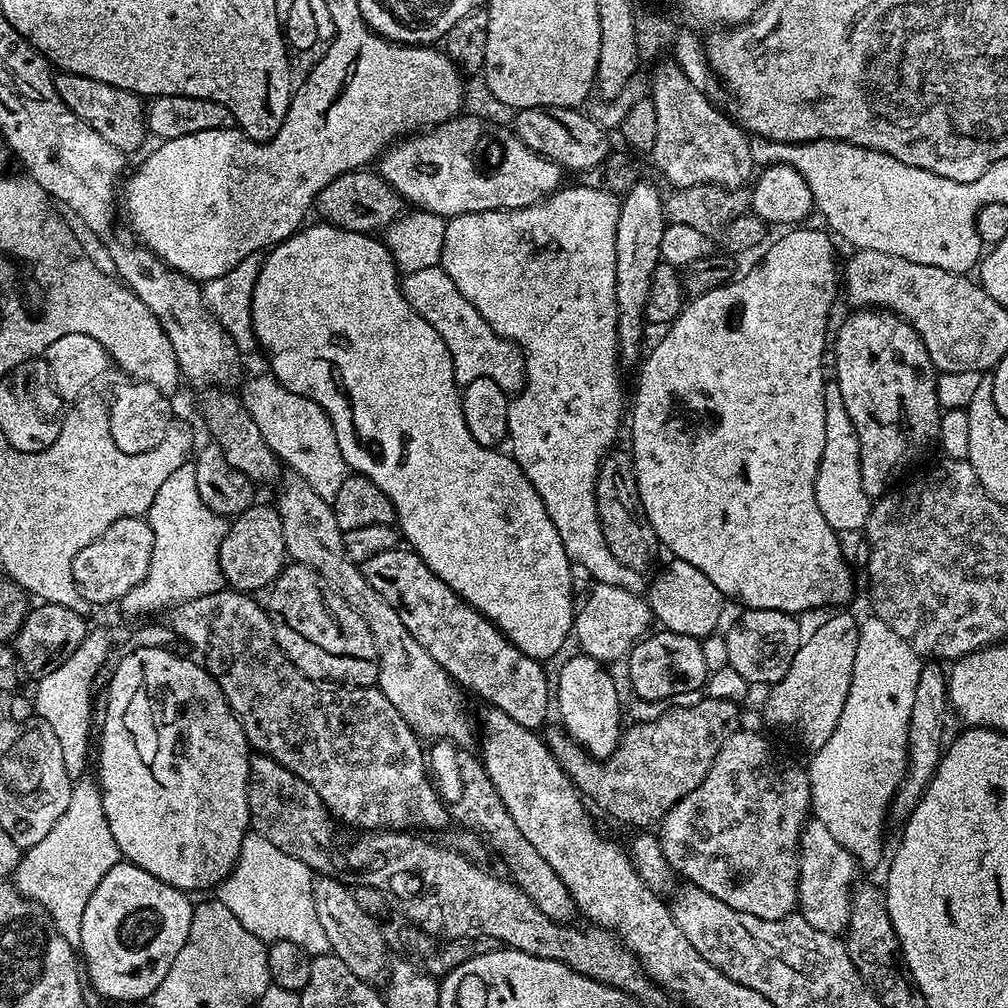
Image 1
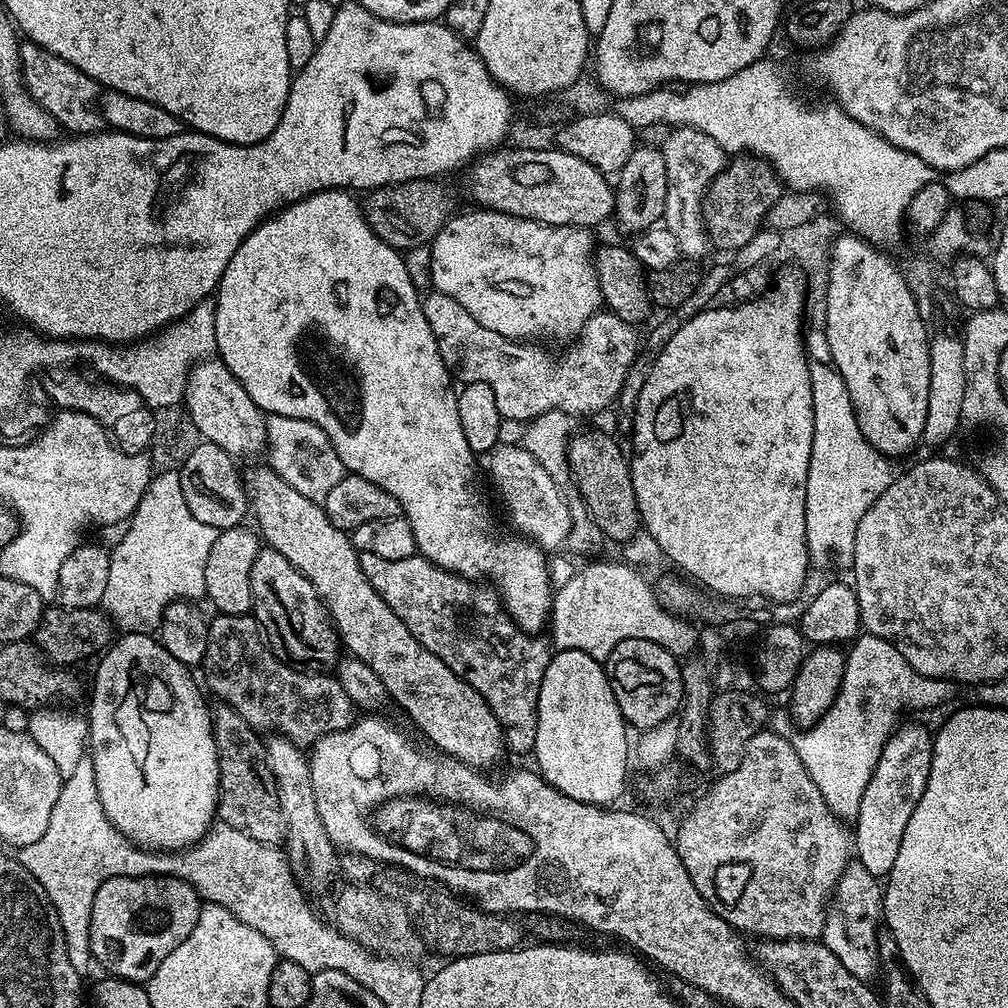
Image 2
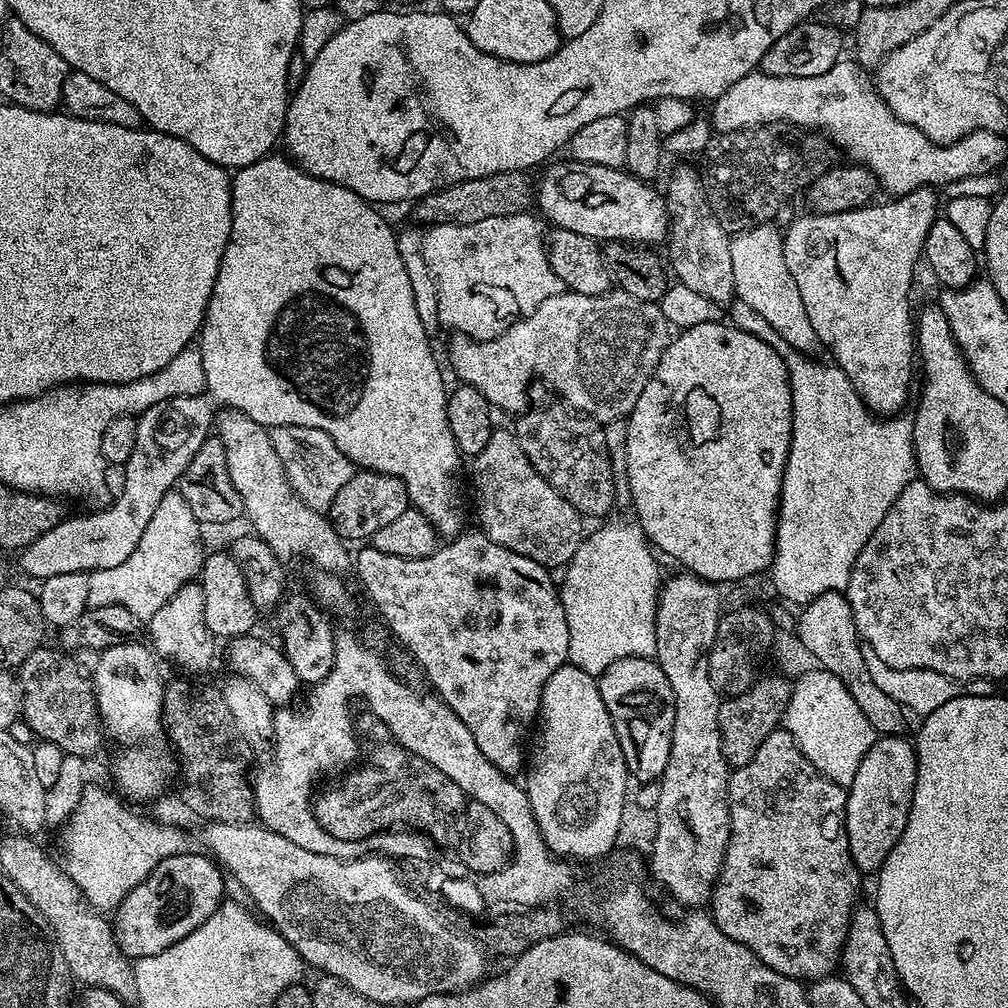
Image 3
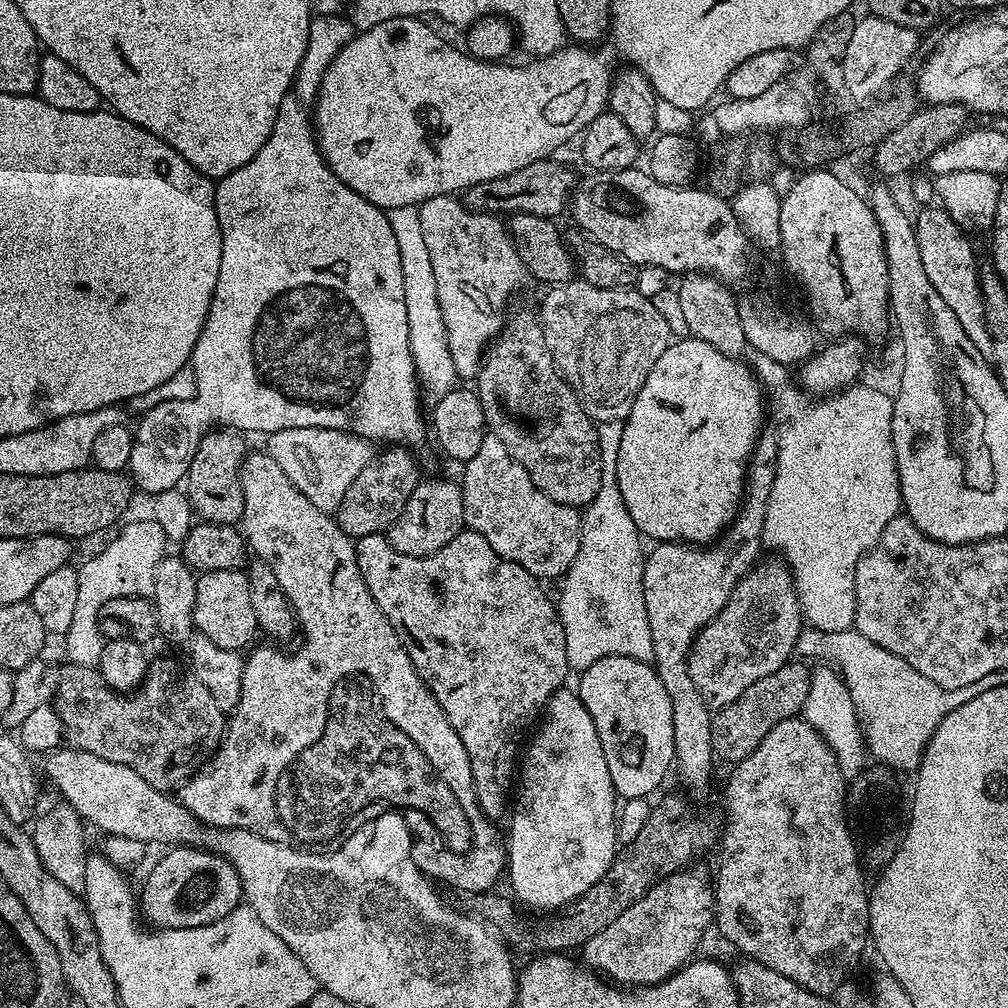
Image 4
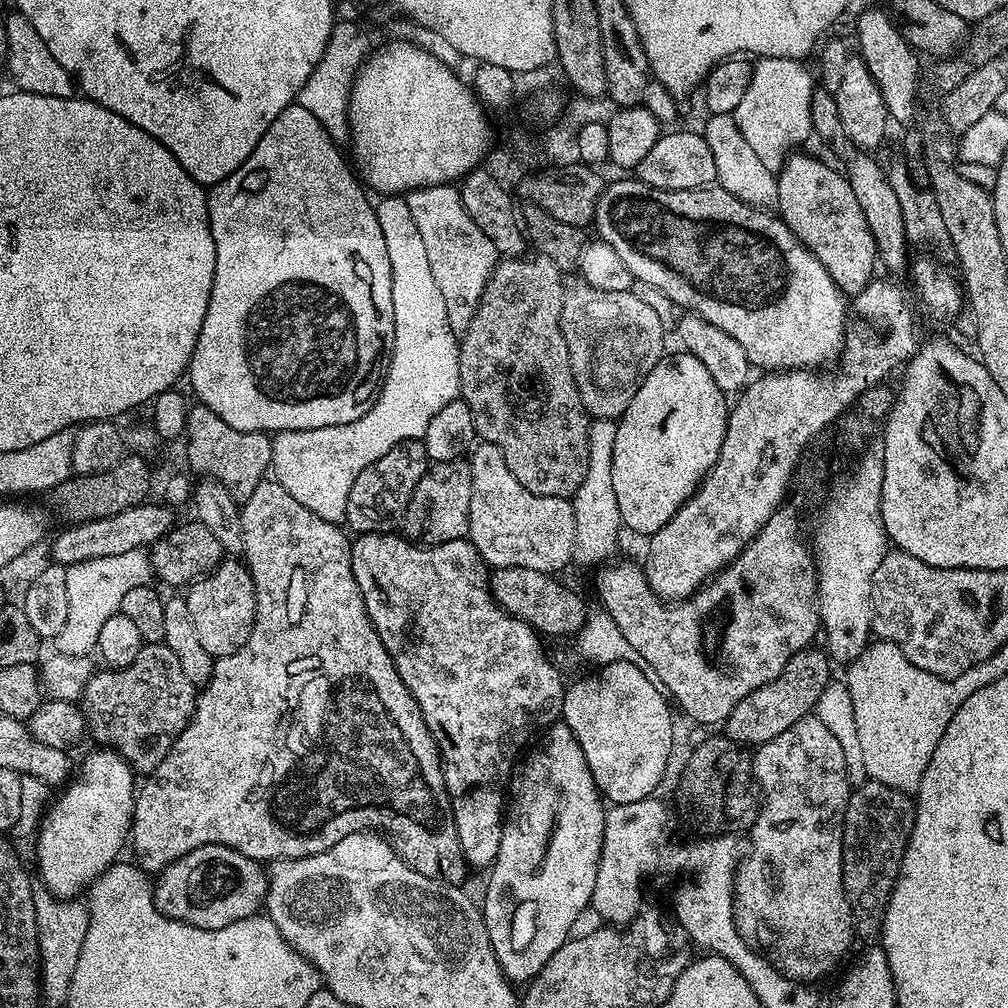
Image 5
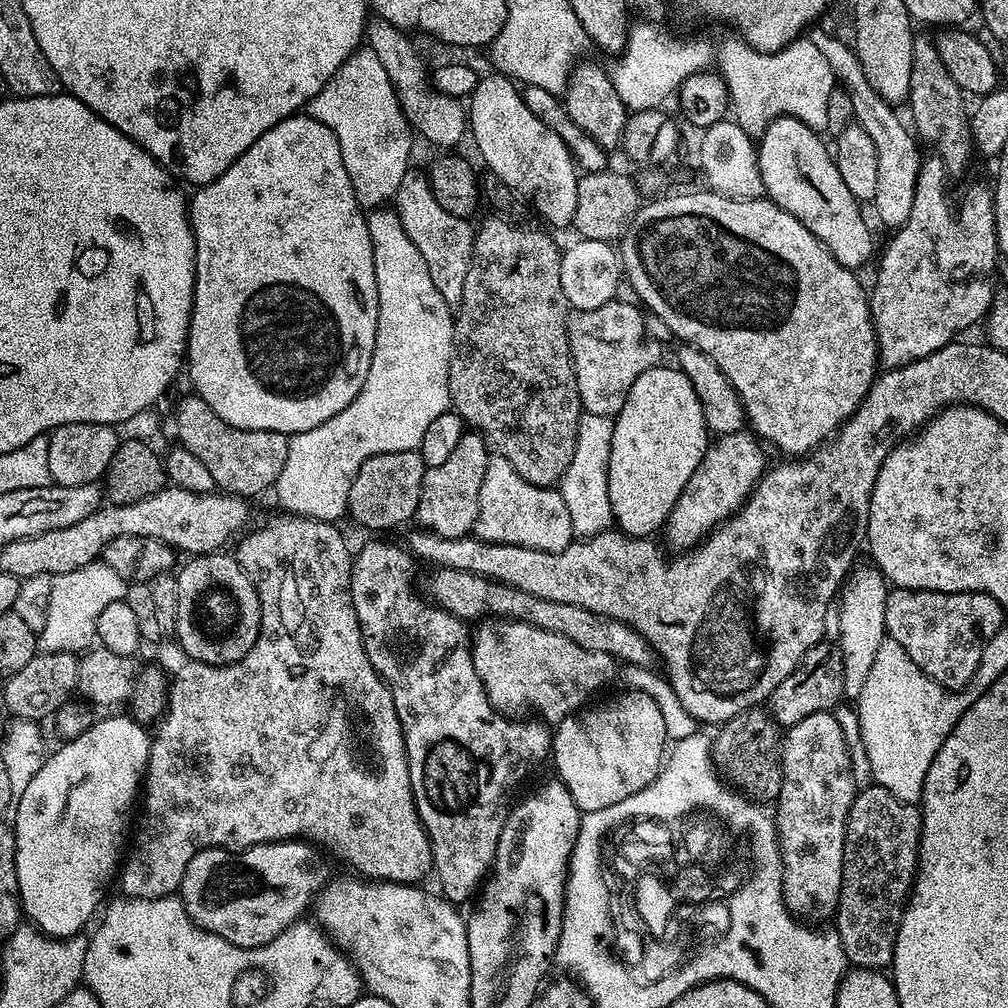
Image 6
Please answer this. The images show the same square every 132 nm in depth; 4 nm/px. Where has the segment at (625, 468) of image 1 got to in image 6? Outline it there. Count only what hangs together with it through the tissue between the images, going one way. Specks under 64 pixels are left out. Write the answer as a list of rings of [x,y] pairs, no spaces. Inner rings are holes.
[[[492,214],[489,220],[484,220],[475,229],[476,241],[472,247],[472,265],[466,274],[466,286],[462,290],[462,302],[458,305],[458,311],[454,316],[452,330],[452,361],[448,371],[448,385],[450,386],[450,398],[452,408],[471,431],[478,432],[480,437],[487,442],[489,449],[495,455],[506,458],[526,482],[530,482],[539,488],[550,488],[559,485],[560,479],[566,474],[566,466],[574,459],[574,446],[578,442],[578,426],[582,409],[580,395],[578,394],[578,382],[572,365],[572,355],[568,345],[568,318],[570,305],[566,294],[562,292],[561,275],[559,273],[561,249],[556,249],[556,244],[544,232],[536,228],[523,228],[511,219],[500,214]]]

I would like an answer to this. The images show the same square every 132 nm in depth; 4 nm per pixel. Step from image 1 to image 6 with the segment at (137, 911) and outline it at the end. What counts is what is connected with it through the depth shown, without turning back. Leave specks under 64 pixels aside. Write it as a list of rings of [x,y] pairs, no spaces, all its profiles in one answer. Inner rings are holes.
[[[276,840],[273,844],[255,844],[252,848],[241,848],[239,850],[229,850],[226,848],[204,848],[198,854],[194,854],[194,858],[188,860],[186,870],[182,874],[182,882],[180,883],[179,898],[184,904],[184,909],[190,914],[190,918],[198,927],[206,929],[207,932],[218,934],[222,938],[226,938],[226,942],[230,942],[234,946],[242,946],[243,948],[257,948],[266,942],[270,942],[274,938],[278,938],[278,934],[282,934],[282,930],[286,930],[291,924],[295,924],[297,920],[305,915],[304,911],[309,911],[313,905],[314,899],[319,895],[324,885],[330,879],[328,873],[328,864],[320,857],[321,849],[311,842],[299,840]]]

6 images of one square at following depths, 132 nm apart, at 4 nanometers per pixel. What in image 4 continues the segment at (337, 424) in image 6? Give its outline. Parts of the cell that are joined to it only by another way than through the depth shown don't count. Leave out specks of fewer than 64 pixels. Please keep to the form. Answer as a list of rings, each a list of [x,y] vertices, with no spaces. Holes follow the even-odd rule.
[[[398,206],[387,209],[390,230],[398,241],[398,258],[402,258],[402,282],[406,286],[406,314],[410,326],[410,350],[414,358],[417,377],[422,385],[422,392],[429,401],[442,399],[452,388],[457,387],[458,377],[454,370],[454,358],[450,358],[450,346],[446,342],[446,326],[442,322],[442,310],[438,306],[438,286],[434,282],[434,266],[430,263],[430,254],[422,235],[422,218],[419,207]],[[287,428],[271,433],[267,440],[266,451],[274,458],[274,462],[278,462],[278,466],[282,466],[286,478],[290,478],[290,482],[294,482],[297,490],[306,494],[306,498],[310,498],[310,502],[314,502],[318,510],[329,514],[335,513],[342,497],[346,495],[346,490],[350,490],[350,482],[354,482],[354,478],[362,474],[362,470],[372,461],[374,455],[373,445],[369,441],[355,436],[352,432],[329,428]]]

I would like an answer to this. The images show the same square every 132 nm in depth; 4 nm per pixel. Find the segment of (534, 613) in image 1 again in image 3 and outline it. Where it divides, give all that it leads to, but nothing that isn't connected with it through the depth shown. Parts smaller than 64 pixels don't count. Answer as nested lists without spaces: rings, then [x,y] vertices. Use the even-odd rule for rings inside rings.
[[[269,154],[263,156],[258,162],[254,162],[250,166],[239,169],[231,177],[232,186],[232,225],[230,226],[230,238],[226,242],[226,250],[222,254],[222,262],[218,266],[218,278],[214,282],[214,290],[210,294],[210,302],[208,309],[204,315],[204,326],[198,333],[198,347],[202,354],[202,366],[206,370],[206,392],[212,395],[218,403],[224,404],[225,409],[244,412],[250,418],[254,418],[254,422],[264,425],[265,428],[271,430],[278,426],[306,426],[314,430],[322,430],[334,442],[334,446],[338,446],[338,450],[342,454],[346,454],[346,458],[351,460],[357,469],[367,470],[369,472],[381,472],[382,474],[390,474],[394,478],[398,478],[406,486],[408,491],[408,503],[411,507],[416,508],[434,525],[437,533],[444,538],[455,538],[465,531],[464,524],[464,504],[460,501],[460,463],[462,457],[458,446],[454,442],[454,434],[450,430],[450,418],[446,418],[446,406],[448,405],[449,389],[444,388],[444,376],[440,373],[440,364],[436,361],[436,356],[432,353],[432,344],[430,334],[422,326],[422,318],[418,314],[418,306],[414,306],[414,290],[410,290],[410,278],[406,274],[406,266],[402,266],[402,254],[398,254],[398,242],[396,241],[396,232],[391,228],[382,217],[379,216],[377,209],[368,201],[361,198],[358,194],[354,194],[348,188],[338,186],[334,182],[326,182],[319,180],[317,176],[312,176],[308,172],[301,170],[300,165],[293,162],[287,155]]]

